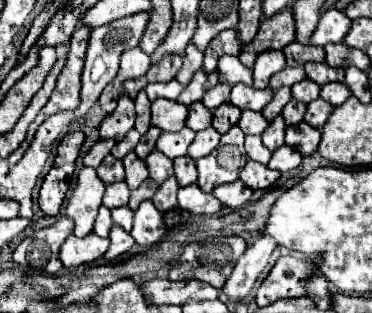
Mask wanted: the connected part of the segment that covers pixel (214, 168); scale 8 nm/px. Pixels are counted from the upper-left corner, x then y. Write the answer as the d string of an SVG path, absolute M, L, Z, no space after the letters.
M234 125L222 135L218 147L210 155L196 161L200 189L212 193L216 185L236 181L246 161L248 155L244 151L244 133Z

